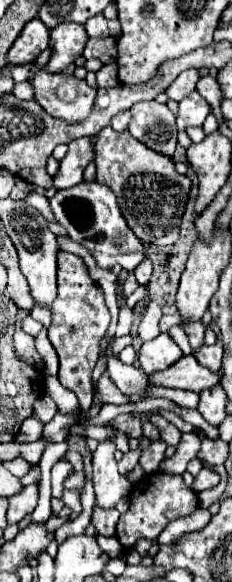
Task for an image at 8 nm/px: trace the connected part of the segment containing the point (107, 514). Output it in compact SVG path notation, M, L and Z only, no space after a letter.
M95 509L95 511L93 511L91 525L95 527L97 535L113 537L113 535L115 535L117 519L119 519L119 511L117 511L117 509L107 509L107 511L103 511L103 509Z

